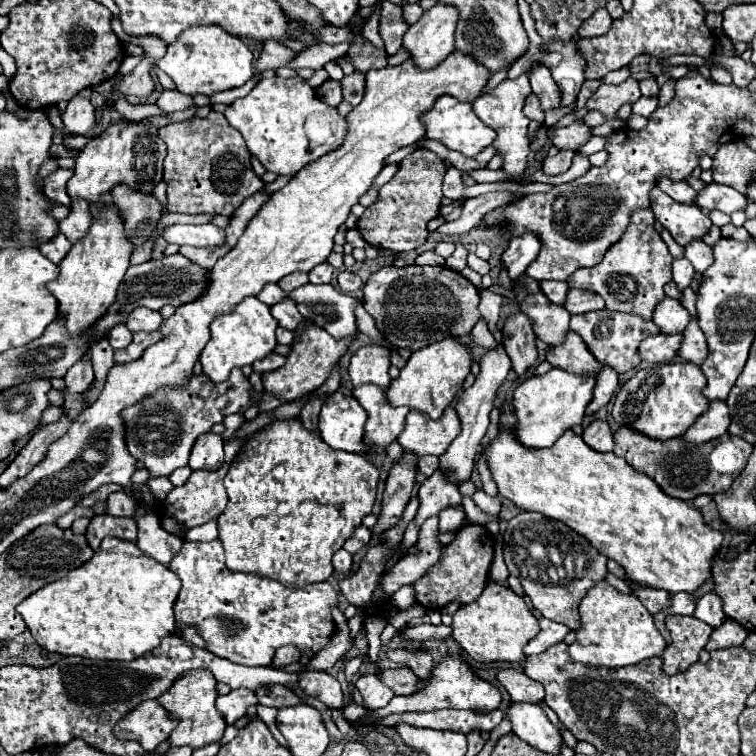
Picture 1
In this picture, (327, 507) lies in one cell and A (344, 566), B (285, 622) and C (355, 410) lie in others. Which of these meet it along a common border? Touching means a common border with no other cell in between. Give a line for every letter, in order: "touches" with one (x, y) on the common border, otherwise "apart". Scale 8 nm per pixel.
A: touches (332, 557)
B: touches (262, 576)
C: touches (335, 448)

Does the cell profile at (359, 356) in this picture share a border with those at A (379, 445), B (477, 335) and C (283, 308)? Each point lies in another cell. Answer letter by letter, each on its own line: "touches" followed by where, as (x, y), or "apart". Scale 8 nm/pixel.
A: touches (370, 384)
B: apart
C: apart

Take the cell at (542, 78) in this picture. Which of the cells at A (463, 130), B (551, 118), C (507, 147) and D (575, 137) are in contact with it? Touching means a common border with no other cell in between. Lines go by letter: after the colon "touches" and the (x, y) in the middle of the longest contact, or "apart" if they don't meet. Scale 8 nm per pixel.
A: apart
B: touches (553, 108)
C: touches (529, 81)
D: apart

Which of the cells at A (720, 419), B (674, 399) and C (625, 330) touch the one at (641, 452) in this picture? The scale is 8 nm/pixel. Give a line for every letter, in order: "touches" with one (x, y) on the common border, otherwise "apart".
A: touches (703, 442)
B: touches (649, 436)
C: apart

